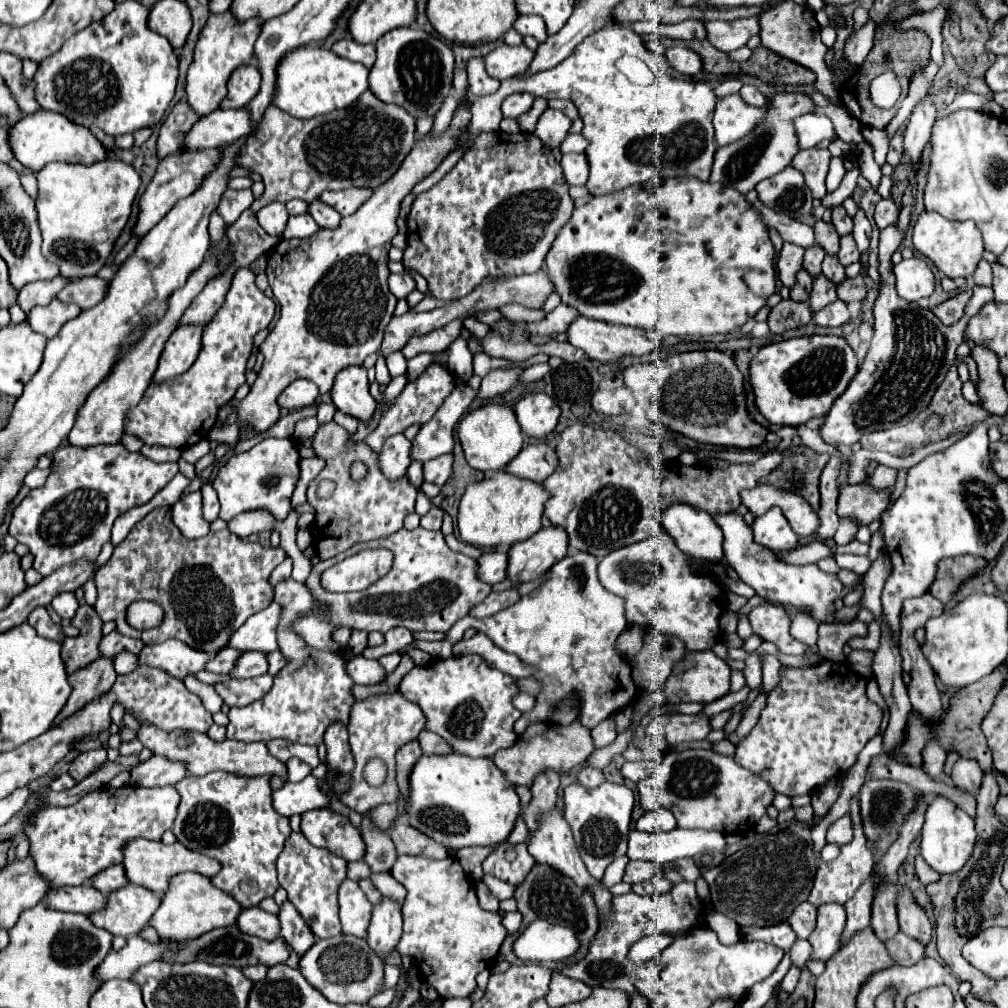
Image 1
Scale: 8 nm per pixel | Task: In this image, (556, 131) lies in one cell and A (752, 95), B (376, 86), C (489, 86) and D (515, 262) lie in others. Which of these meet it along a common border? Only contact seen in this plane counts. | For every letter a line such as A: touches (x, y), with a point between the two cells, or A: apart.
A: apart
B: apart
C: apart
D: touches (543, 141)

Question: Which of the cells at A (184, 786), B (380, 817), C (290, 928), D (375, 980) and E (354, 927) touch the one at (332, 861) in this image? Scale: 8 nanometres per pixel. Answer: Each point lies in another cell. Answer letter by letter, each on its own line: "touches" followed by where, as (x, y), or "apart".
A: touches (277, 858)
B: apart
C: touches (302, 917)
D: touches (328, 937)
E: touches (338, 905)

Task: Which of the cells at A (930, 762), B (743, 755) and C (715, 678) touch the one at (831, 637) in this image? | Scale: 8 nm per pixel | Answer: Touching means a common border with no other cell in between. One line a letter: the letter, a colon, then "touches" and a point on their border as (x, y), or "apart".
A: apart
B: touches (833, 660)
C: apart

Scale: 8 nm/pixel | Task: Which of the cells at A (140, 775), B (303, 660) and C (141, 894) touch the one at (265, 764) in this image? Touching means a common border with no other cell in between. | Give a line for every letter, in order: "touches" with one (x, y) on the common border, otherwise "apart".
A: touches (173, 761)
B: touches (245, 742)
C: apart

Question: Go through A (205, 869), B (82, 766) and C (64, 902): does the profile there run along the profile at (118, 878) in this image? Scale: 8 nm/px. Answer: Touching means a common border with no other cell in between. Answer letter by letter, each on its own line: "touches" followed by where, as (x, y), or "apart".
A: touches (126, 873)
B: apart
C: touches (97, 889)

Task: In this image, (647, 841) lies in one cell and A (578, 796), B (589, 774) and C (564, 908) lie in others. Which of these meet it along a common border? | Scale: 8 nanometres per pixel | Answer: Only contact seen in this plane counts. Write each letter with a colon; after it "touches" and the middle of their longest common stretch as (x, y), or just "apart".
A: touches (627, 841)
B: apart
C: apart

